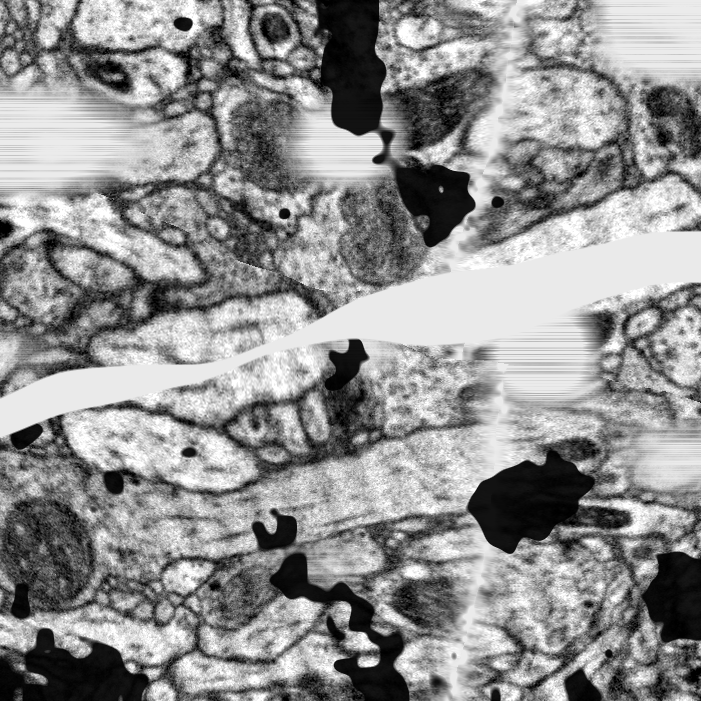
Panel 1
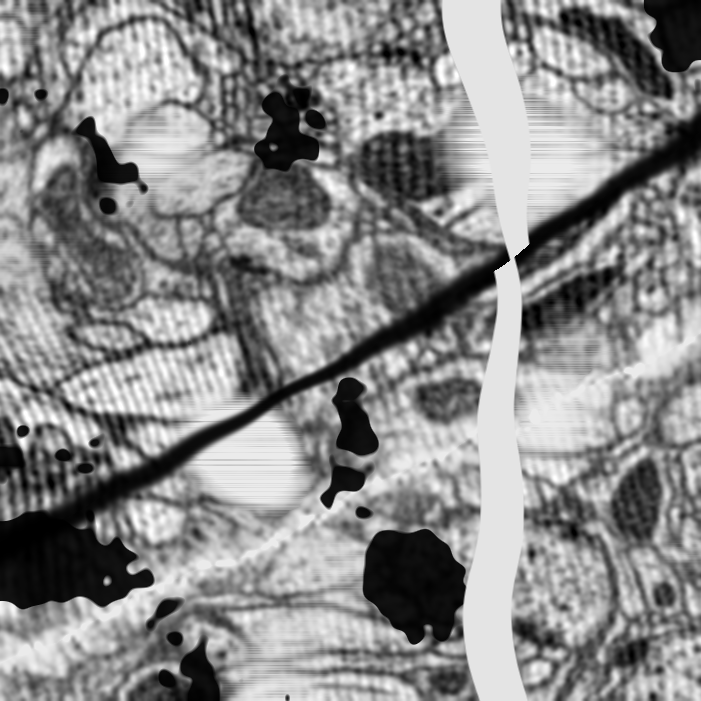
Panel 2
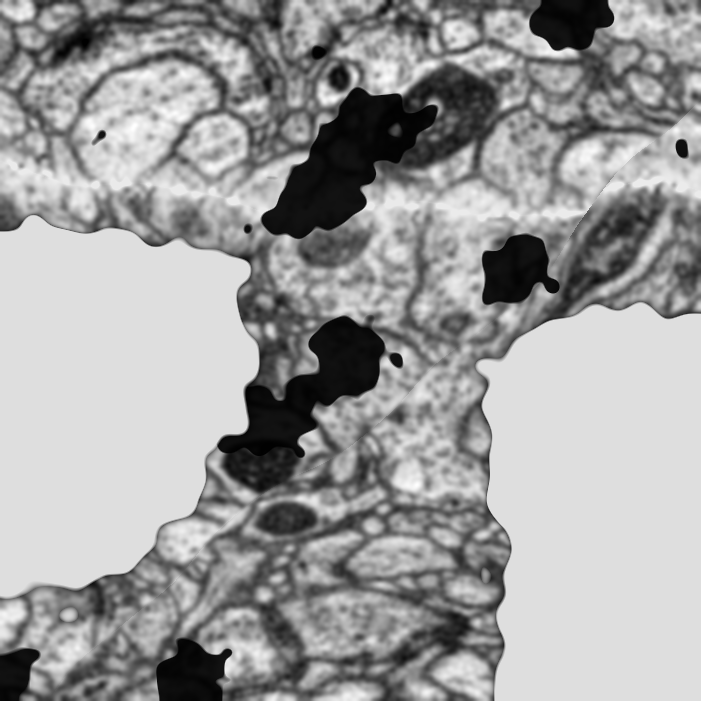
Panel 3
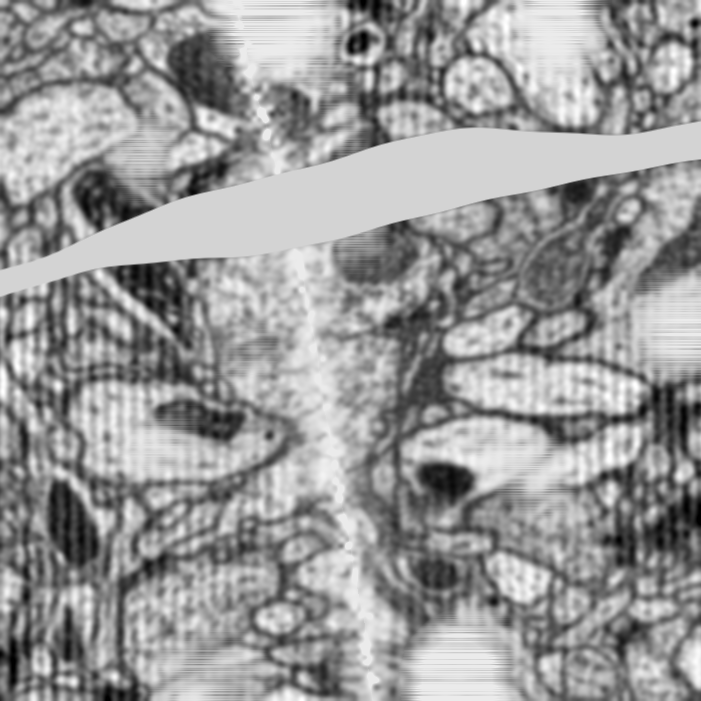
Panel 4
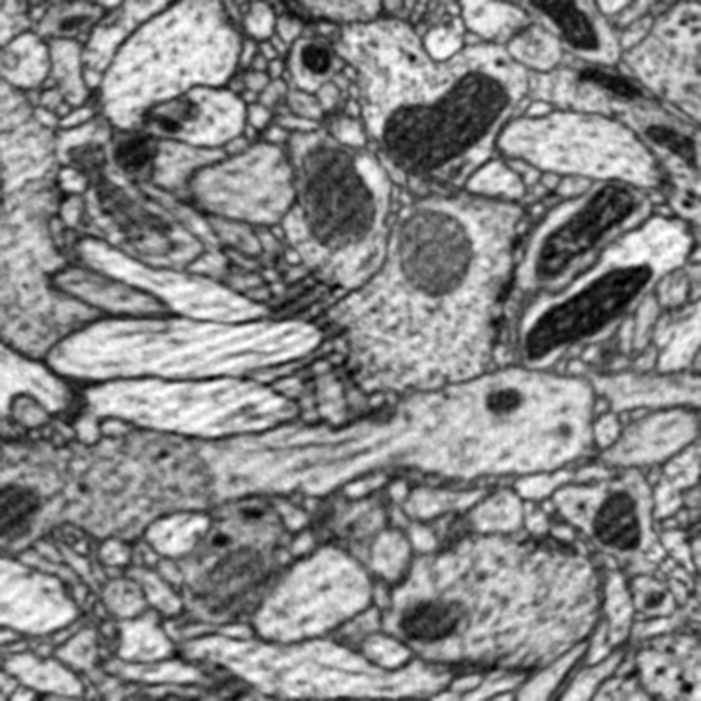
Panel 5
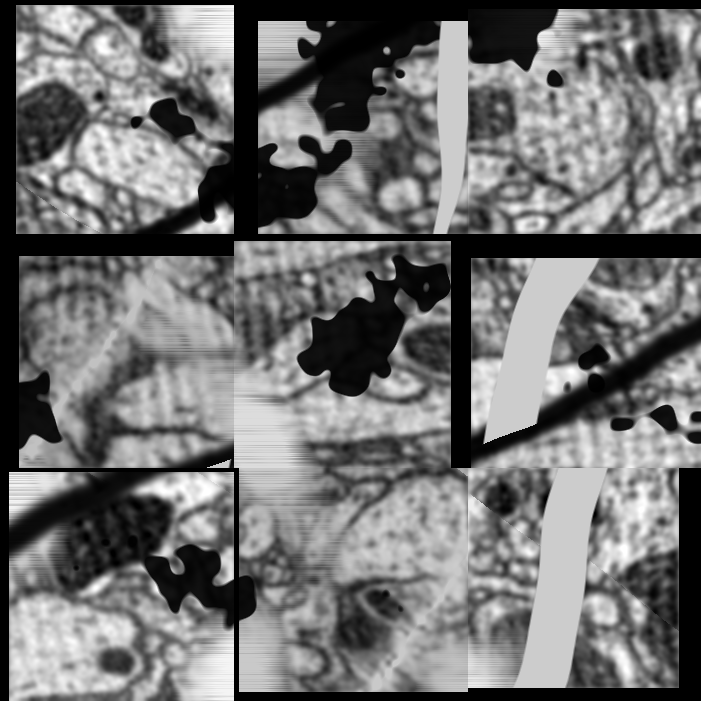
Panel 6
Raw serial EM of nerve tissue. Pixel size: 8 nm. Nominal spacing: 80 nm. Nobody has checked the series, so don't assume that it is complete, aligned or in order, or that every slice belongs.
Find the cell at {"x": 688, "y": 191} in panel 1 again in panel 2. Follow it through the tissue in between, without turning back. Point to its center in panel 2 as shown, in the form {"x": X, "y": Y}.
{"x": 561, "y": 306}

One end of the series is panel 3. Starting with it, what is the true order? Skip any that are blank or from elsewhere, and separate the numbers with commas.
3, 4, 2, 5, 6, 1

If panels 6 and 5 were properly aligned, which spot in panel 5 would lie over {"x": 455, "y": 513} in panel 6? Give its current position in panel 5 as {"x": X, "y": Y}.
{"x": 218, "y": 23}

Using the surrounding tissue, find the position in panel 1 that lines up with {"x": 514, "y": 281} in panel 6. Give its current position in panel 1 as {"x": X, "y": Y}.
{"x": 227, "y": 207}

